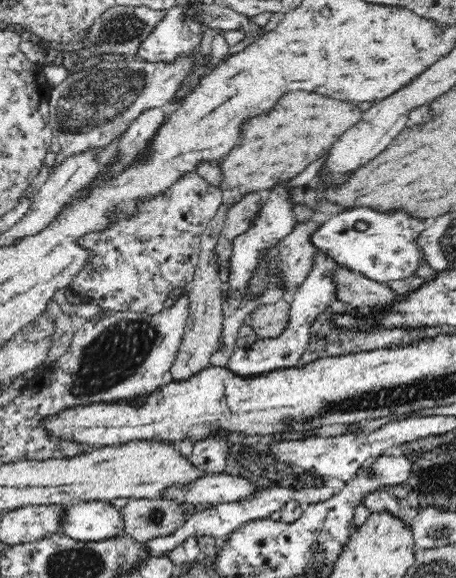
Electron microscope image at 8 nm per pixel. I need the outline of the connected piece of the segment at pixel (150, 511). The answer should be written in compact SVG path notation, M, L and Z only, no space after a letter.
M130 498L120 510L123 531L143 544L156 537L173 534L186 521L189 513L188 507L165 498Z

